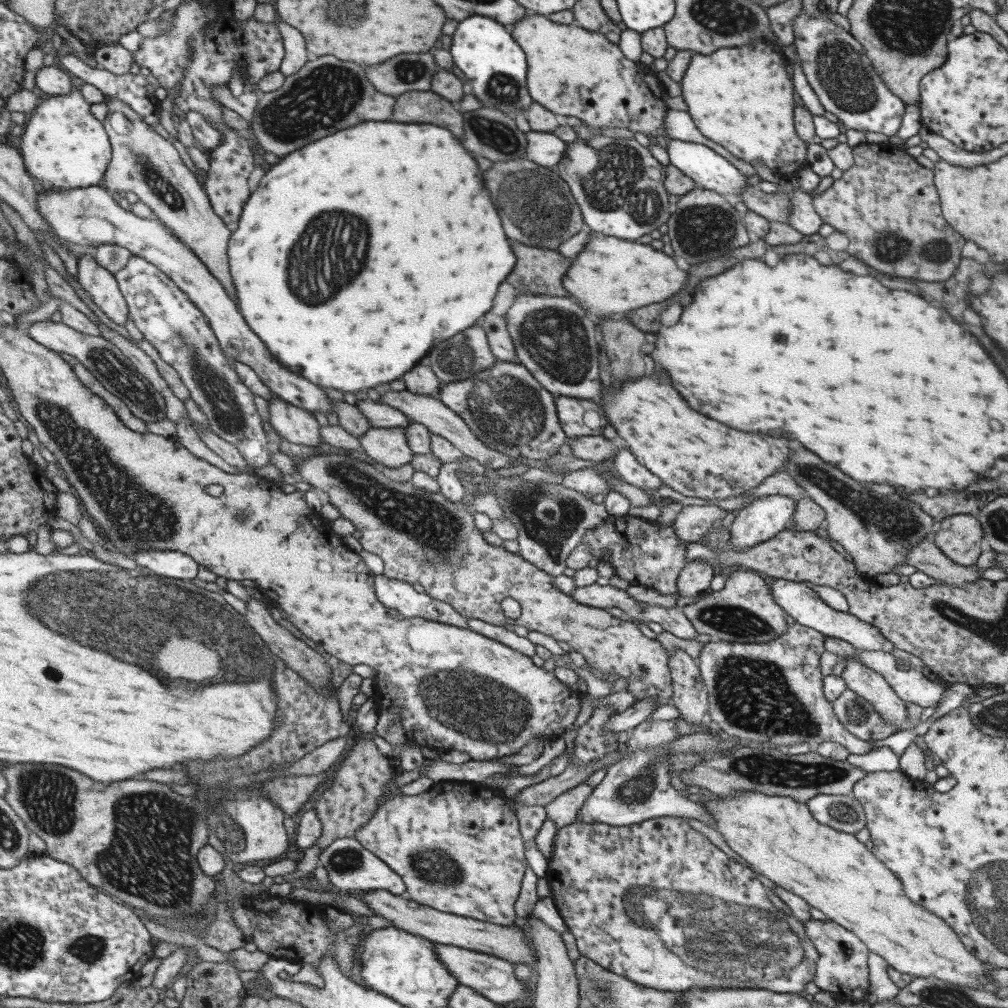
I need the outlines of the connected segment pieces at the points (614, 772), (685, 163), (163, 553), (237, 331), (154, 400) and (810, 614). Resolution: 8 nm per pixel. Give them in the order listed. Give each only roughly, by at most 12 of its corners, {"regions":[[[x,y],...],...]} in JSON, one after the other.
{"regions":[[[671,720],[633,728],[577,821],[711,815],[670,785]],[[667,139],[669,164],[730,199],[751,184],[711,148]],[[178,550],[137,551],[140,568],[193,580],[200,564]],[[101,186],[43,189],[63,241],[118,244],[154,263],[208,317],[226,355],[283,400],[333,410],[263,343],[222,282],[161,222]],[[50,319],[25,328],[76,356],[145,422],[168,418],[165,397],[122,350]],[[766,579],[795,623],[856,650],[890,652],[879,629],[831,609],[805,584]]]}

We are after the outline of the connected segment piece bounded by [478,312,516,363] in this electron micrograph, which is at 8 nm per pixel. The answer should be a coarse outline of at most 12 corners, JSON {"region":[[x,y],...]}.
{"region":[[485,314],[478,321],[496,360],[516,362],[504,317]]}

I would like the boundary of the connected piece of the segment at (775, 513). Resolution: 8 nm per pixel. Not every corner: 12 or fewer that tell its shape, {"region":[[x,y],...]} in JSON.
{"region":[[783,495],[753,499],[728,526],[735,551],[773,538],[796,503]]}

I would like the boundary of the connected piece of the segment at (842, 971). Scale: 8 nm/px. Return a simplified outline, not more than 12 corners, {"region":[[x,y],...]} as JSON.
{"region":[[809,919],[812,981],[835,1000],[865,999],[867,947],[833,921]]}

